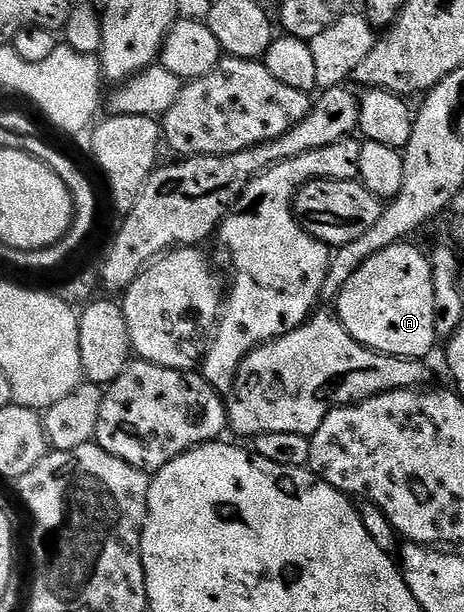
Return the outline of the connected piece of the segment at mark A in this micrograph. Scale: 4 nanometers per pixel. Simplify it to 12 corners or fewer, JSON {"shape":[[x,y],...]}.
{"shape":[[426,251],[373,254],[333,304],[361,346],[423,360],[437,345]]}

